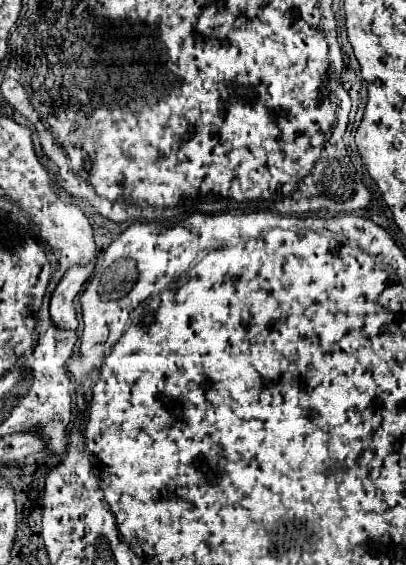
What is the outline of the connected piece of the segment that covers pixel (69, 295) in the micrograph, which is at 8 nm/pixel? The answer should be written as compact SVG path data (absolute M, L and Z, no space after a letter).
M75 265L65 273L61 283L53 291L51 311L49 313L51 313L51 319L53 319L53 323L57 327L61 327L61 329L77 329L73 299L77 297L77 293L81 291L81 287L85 285L85 281L91 277L93 271L95 271L95 265L85 265L85 267Z

